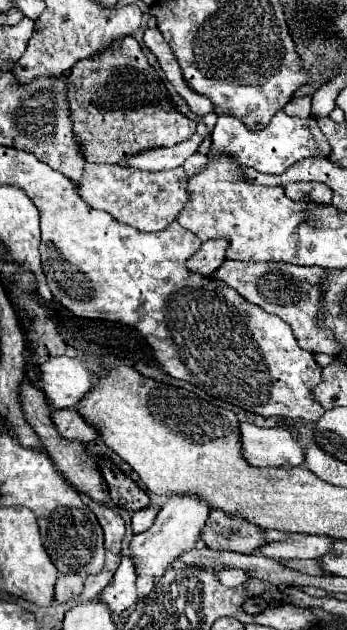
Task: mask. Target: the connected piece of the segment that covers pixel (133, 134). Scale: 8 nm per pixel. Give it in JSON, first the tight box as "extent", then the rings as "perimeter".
{"extent":[66,36,196,164],"perimeter":[[[126,36],[120,42],[114,42],[112,48],[104,48],[96,56],[88,60],[80,60],[80,64],[72,66],[66,76],[66,102],[70,108],[70,120],[74,136],[82,148],[82,156],[86,162],[104,162],[104,164],[122,164],[134,152],[142,152],[148,148],[176,146],[188,140],[196,132],[196,122],[182,116],[176,106],[166,96],[166,88],[154,68],[148,64],[140,44]]]}

